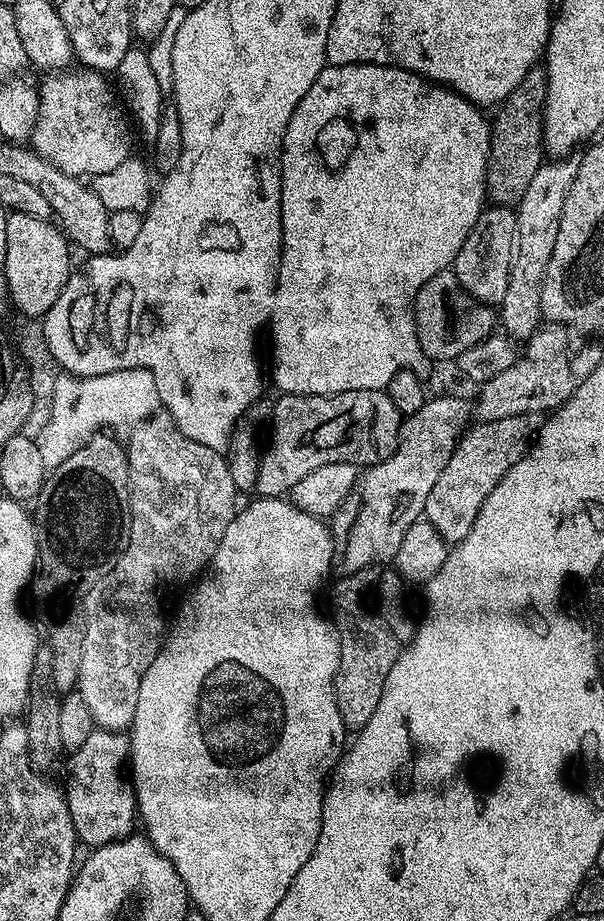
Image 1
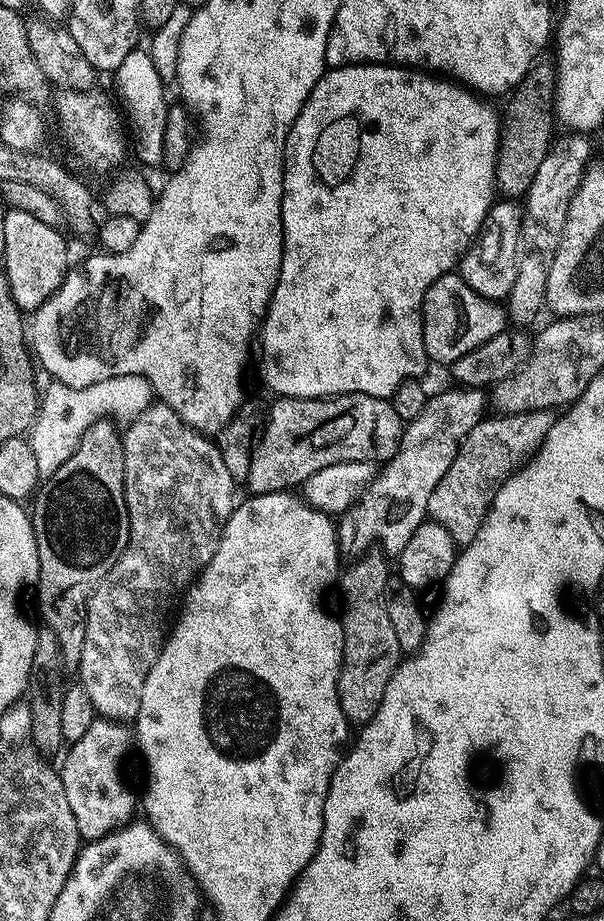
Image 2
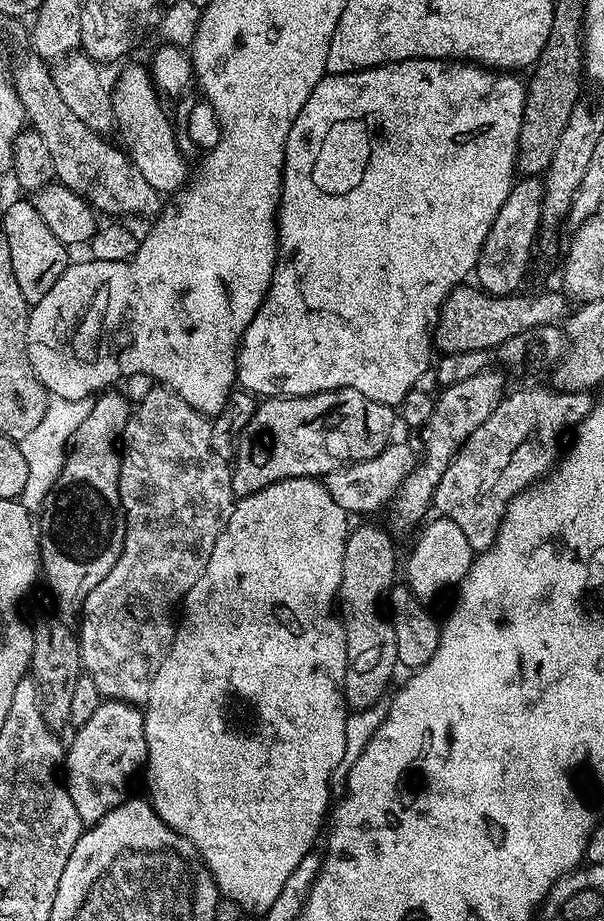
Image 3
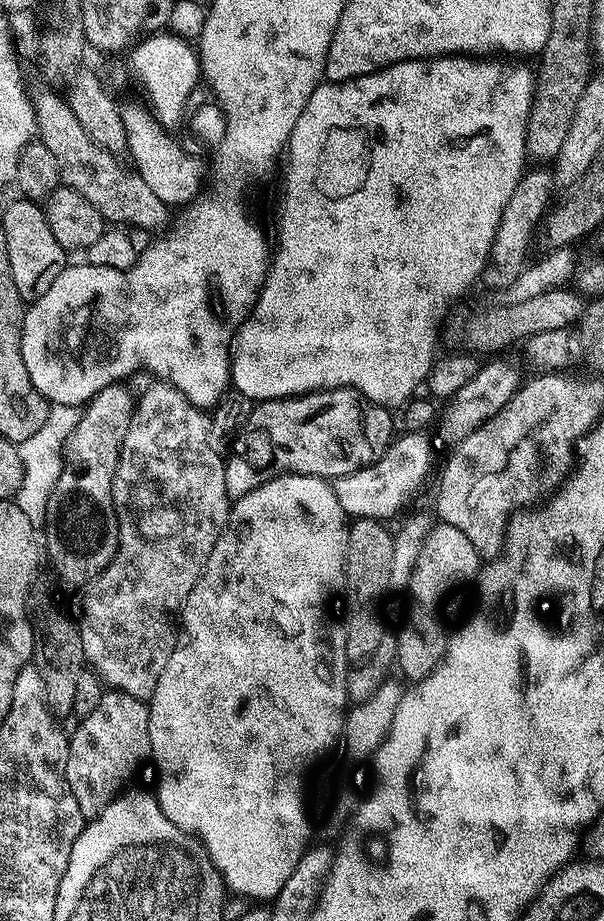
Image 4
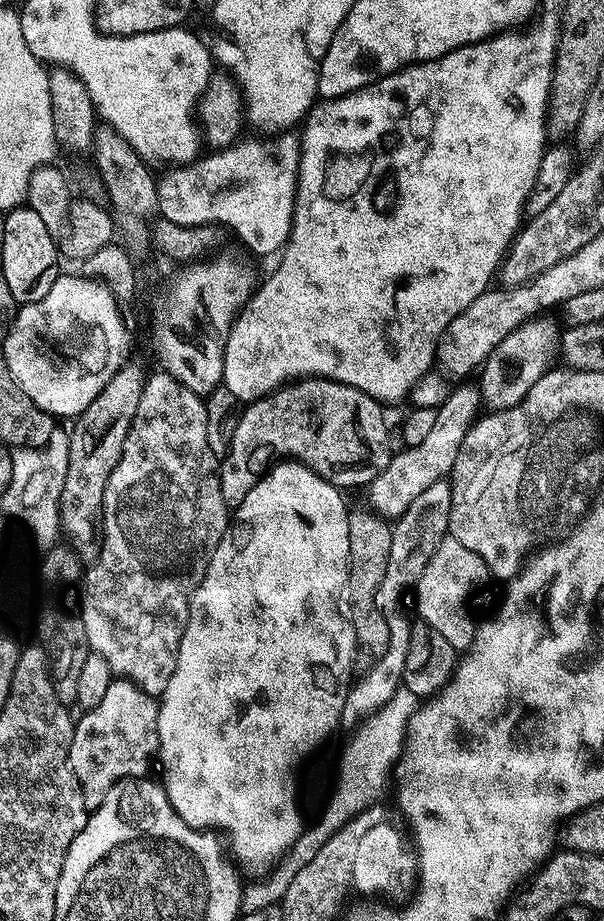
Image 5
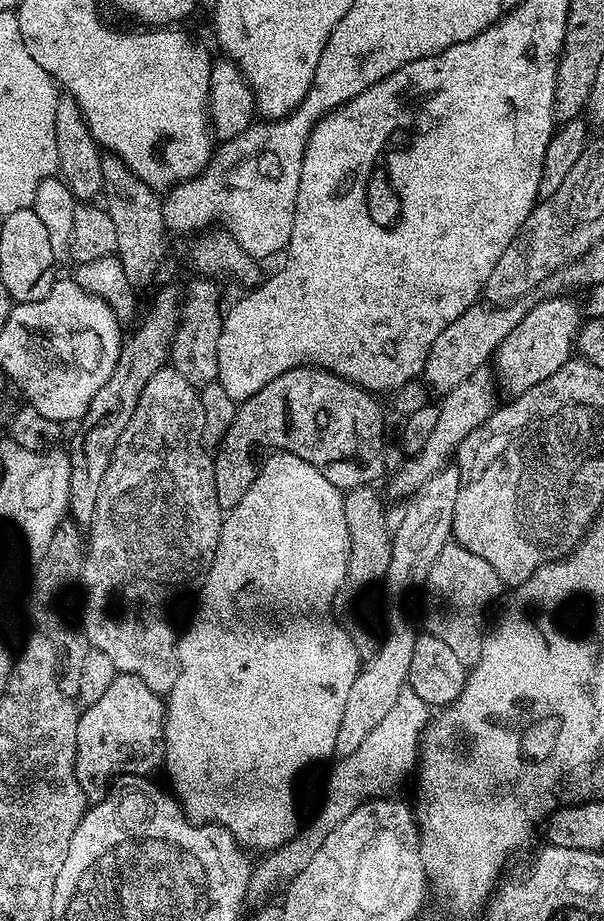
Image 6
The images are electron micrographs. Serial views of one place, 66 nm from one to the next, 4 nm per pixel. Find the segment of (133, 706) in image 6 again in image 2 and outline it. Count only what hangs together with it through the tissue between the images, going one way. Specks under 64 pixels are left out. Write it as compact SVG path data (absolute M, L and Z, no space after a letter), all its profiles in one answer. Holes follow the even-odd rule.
M98 718L82 734L82 738L71 741L67 745L68 753L64 756L64 761L58 764L60 781L66 790L66 802L70 802L70 811L74 813L74 822L78 822L78 834L81 841L87 842L97 840L113 831L115 828L123 827L133 819L132 811L137 811L138 800L132 797L132 792L128 789L128 784L124 781L124 776L120 771L124 768L124 759L128 756L128 751L134 748L134 732L127 723L119 720Z

